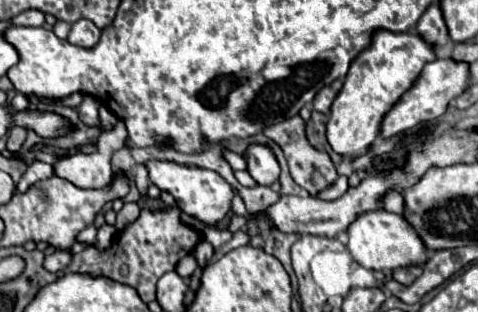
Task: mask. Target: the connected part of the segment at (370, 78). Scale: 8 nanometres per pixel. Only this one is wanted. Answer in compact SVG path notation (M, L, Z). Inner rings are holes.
M375 30L371 34L371 44L353 58L343 88L333 100L327 122L327 140L333 150L347 158L365 154L371 142L379 136L379 124L389 112L391 104L395 104L395 100L399 100L399 96L411 88L421 68L435 58L435 48L417 32Z

